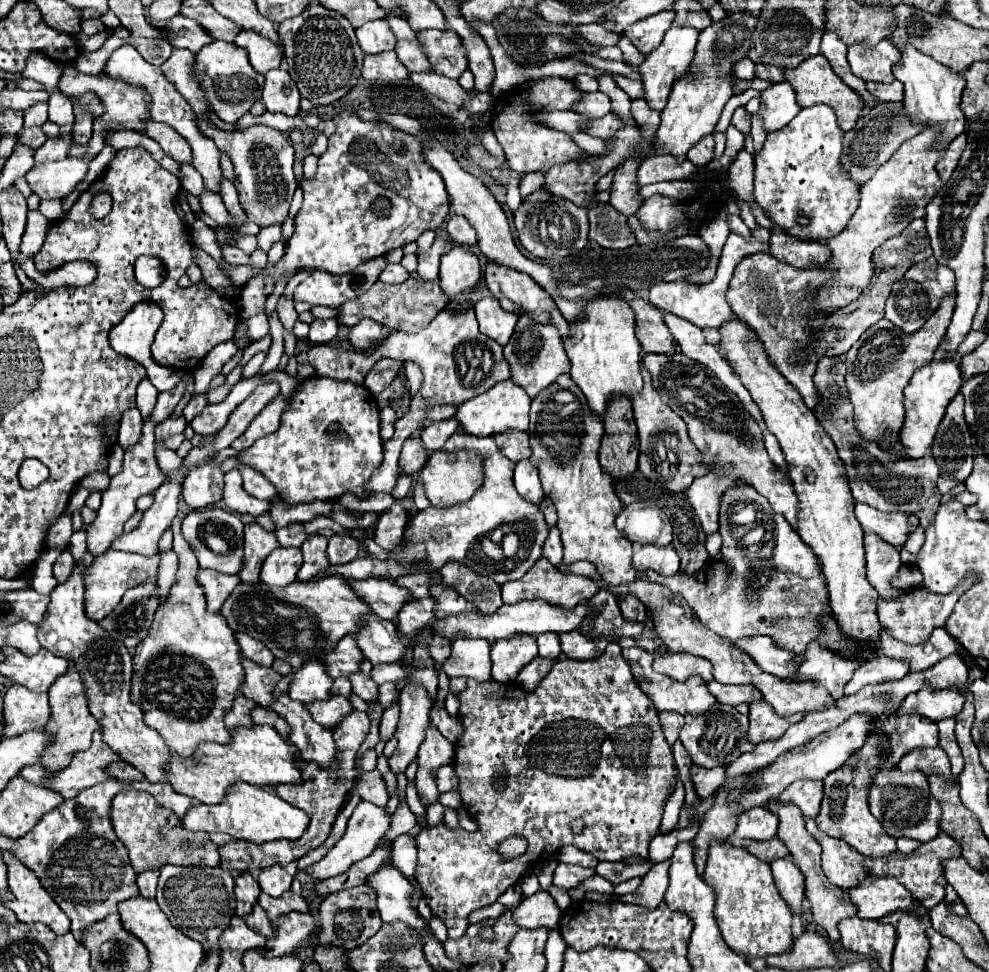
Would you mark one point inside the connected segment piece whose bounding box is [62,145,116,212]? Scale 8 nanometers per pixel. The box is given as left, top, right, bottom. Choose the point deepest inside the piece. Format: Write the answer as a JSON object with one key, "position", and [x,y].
{"position":[98,165]}

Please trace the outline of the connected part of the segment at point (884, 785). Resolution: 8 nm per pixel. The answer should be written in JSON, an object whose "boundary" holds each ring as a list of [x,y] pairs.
{"boundary":[[[892,768],[888,774],[878,772],[872,778],[872,786],[868,792],[868,806],[872,816],[878,822],[886,824],[884,830],[894,838],[914,838],[918,842],[930,842],[940,832],[940,802],[930,794],[926,776],[918,770],[914,772],[900,772]]]}

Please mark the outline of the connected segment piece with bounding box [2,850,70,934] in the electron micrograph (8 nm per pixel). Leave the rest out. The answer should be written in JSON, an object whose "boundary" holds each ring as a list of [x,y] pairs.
{"boundary":[[[6,850],[2,852],[2,860],[8,866],[8,886],[14,892],[14,900],[6,902],[6,906],[18,916],[18,920],[26,924],[42,922],[56,934],[70,932],[70,918],[42,888],[36,874]]]}

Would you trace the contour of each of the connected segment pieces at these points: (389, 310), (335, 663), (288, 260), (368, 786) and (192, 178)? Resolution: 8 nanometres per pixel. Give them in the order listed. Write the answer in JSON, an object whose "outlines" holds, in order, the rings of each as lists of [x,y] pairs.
{"outlines":[[[[408,278],[402,284],[384,284],[384,282],[376,282],[368,292],[364,292],[362,296],[344,302],[338,310],[338,322],[342,326],[354,326],[358,324],[362,318],[372,318],[376,322],[380,322],[382,326],[386,326],[388,330],[404,330],[404,332],[420,332],[422,328],[426,328],[430,324],[430,320],[434,320],[434,316],[444,308],[444,304],[448,302],[448,296],[442,292],[440,282],[424,282],[424,280],[416,280],[416,278]]],[[[344,636],[336,648],[330,652],[330,656],[324,658],[324,666],[330,678],[338,676],[350,676],[358,672],[358,664],[362,660],[362,650],[356,646],[354,636]]],[[[342,110],[334,116],[334,122],[336,132],[328,138],[328,150],[320,156],[316,178],[304,180],[302,184],[304,204],[298,212],[298,226],[294,224],[294,236],[288,240],[282,260],[268,270],[274,280],[278,280],[284,270],[304,268],[342,276],[364,260],[384,256],[394,248],[414,242],[424,230],[436,230],[450,214],[450,200],[442,176],[426,164],[418,138],[396,130],[386,122],[364,122],[352,110]]],[[[377,769],[372,770],[372,772],[364,772],[360,782],[362,782],[362,784],[358,784],[358,794],[360,794],[362,800],[372,802],[372,804],[380,807],[386,806],[389,796],[385,782]]],[[[182,164],[182,174],[184,174],[184,178],[182,178],[182,188],[184,188],[188,194],[200,198],[202,192],[204,192],[202,176],[198,176],[198,172],[196,172],[196,168],[194,168],[192,164],[186,164],[186,166]]]]}

